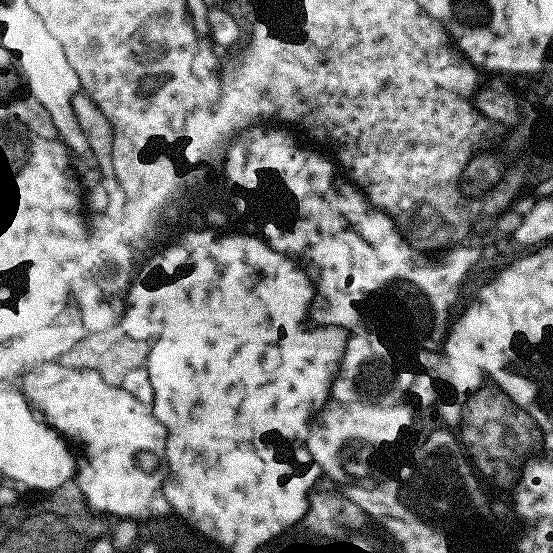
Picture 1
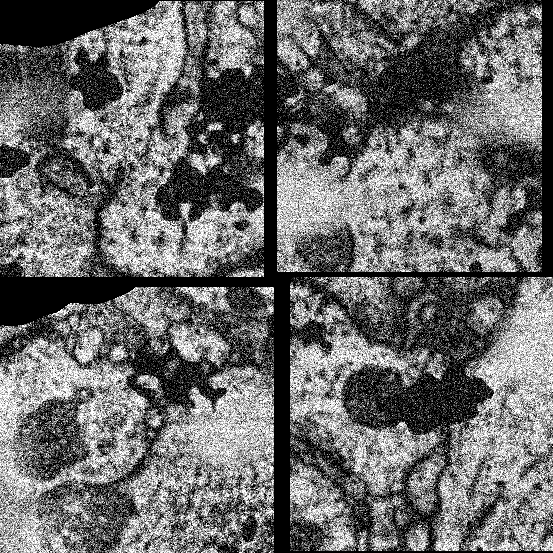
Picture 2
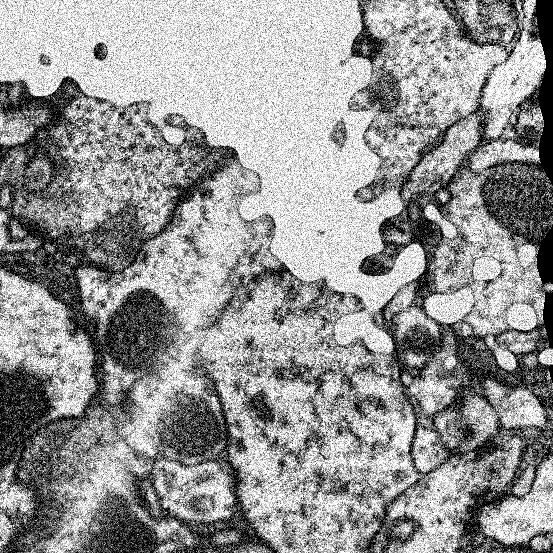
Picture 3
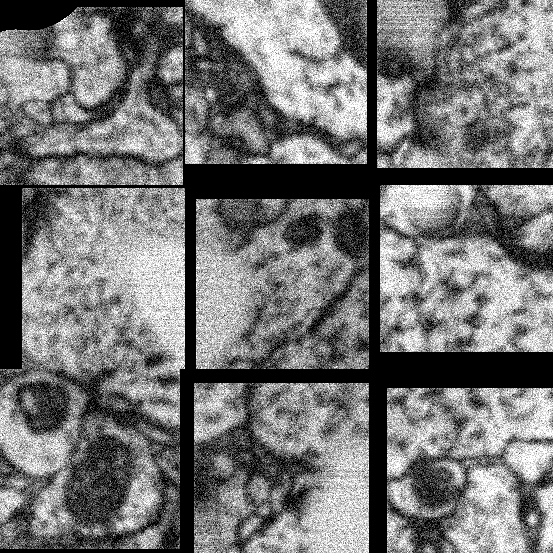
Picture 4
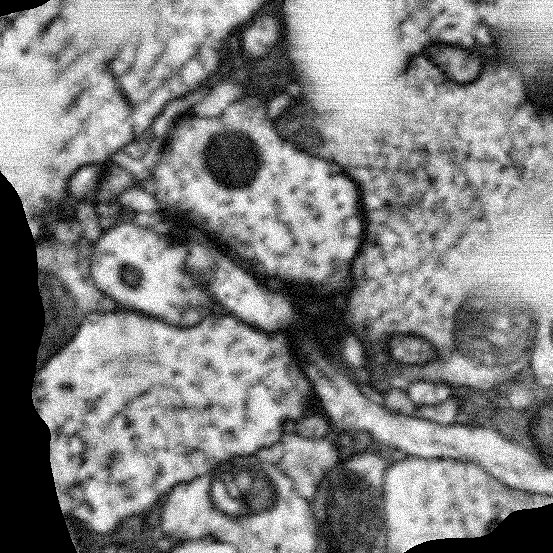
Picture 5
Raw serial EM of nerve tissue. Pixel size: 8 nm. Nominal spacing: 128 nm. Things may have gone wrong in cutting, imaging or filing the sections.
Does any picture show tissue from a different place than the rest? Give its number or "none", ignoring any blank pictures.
none

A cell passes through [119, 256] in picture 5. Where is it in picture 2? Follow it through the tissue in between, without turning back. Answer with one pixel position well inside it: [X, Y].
[302, 515]

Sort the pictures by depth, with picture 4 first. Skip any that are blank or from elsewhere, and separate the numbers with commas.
4, 3, 1, 2, 5

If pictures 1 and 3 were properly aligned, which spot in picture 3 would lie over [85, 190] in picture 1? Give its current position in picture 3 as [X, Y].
[434, 235]

